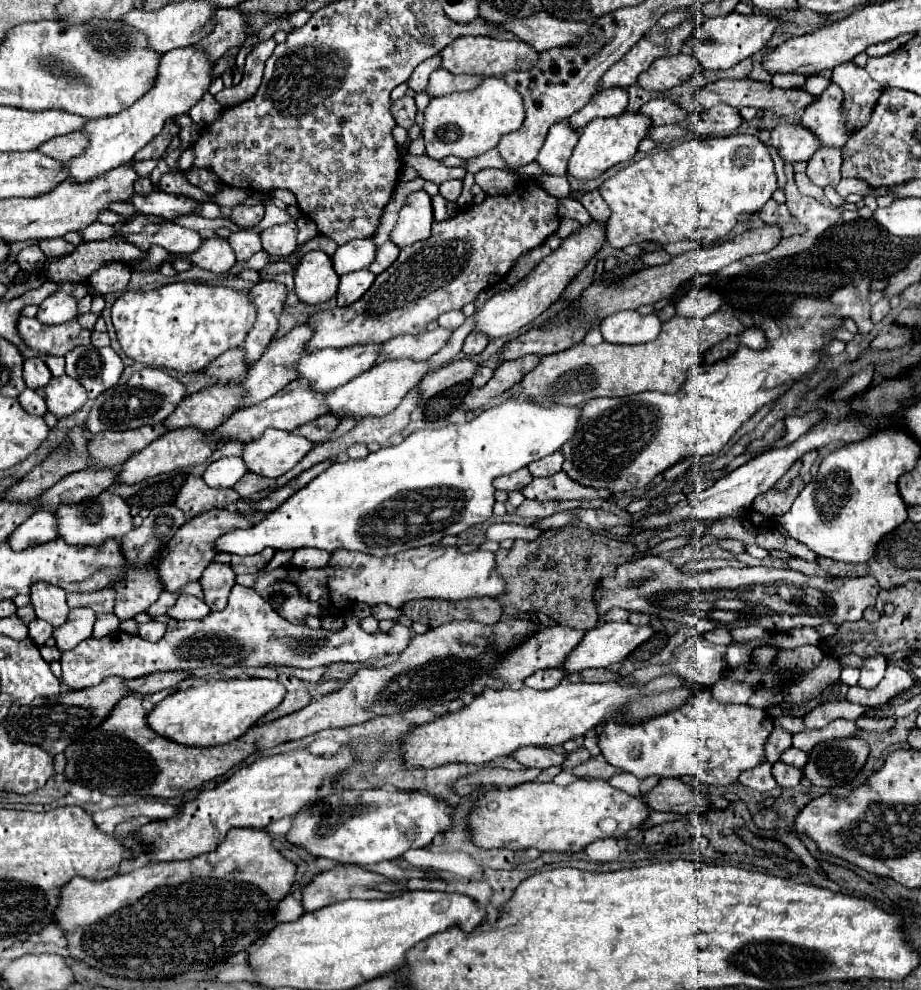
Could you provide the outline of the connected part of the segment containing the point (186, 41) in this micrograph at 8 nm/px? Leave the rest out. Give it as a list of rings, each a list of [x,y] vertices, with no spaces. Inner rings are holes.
[[[182,1],[182,3],[174,3],[174,5],[166,5],[158,11],[142,11],[142,9],[134,9],[130,13],[124,15],[124,19],[120,19],[122,23],[140,29],[140,33],[146,35],[150,49],[156,49],[158,53],[166,53],[178,47],[188,47],[198,43],[202,37],[206,37],[212,29],[214,29],[214,9],[206,3],[206,1]]]

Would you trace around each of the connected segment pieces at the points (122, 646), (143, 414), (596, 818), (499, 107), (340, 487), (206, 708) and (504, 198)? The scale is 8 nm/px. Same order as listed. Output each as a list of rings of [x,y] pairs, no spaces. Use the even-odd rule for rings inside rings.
[[[234,585],[228,597],[228,605],[222,611],[212,611],[208,617],[200,621],[178,621],[178,629],[168,627],[170,631],[156,643],[150,643],[138,635],[128,635],[124,631],[114,631],[102,639],[86,639],[80,645],[76,645],[70,651],[64,651],[60,661],[62,661],[62,683],[68,689],[86,689],[92,685],[102,683],[110,675],[118,675],[124,679],[136,679],[150,675],[154,671],[170,671],[170,669],[188,669],[188,659],[210,659],[212,663],[222,663],[222,665],[246,665],[246,667],[258,667],[258,665],[292,665],[292,667],[320,667],[320,665],[330,665],[336,661],[366,661],[372,657],[380,657],[386,653],[402,653],[412,639],[412,629],[404,627],[400,623],[394,623],[388,633],[376,631],[376,633],[366,633],[356,625],[356,617],[346,619],[346,625],[342,631],[330,633],[324,629],[310,629],[306,625],[294,625],[286,619],[282,619],[272,605],[252,587],[244,585]]]
[[[144,367],[142,371],[132,373],[124,385],[114,385],[112,389],[104,391],[94,399],[86,419],[86,427],[90,433],[100,433],[100,431],[126,431],[126,429],[138,429],[144,425],[158,425],[186,397],[188,397],[188,391],[178,379],[164,373],[162,369]]]
[[[576,779],[574,783],[562,787],[556,783],[522,783],[518,787],[506,791],[490,791],[486,793],[470,813],[470,827],[472,827],[472,841],[478,847],[492,849],[504,847],[510,851],[524,851],[524,849],[538,849],[538,851],[560,851],[560,853],[580,853],[590,843],[606,837],[624,839],[630,829],[640,829],[650,815],[650,807],[642,801],[642,797],[624,793],[614,789],[608,781],[602,779]],[[606,821],[614,821],[614,829],[610,831]]]
[[[488,77],[476,89],[458,91],[444,97],[436,97],[424,111],[424,141],[426,155],[432,159],[442,159],[456,155],[462,159],[478,157],[494,149],[502,135],[514,133],[524,123],[524,103],[516,89],[510,89],[504,79]]]
[[[506,399],[496,407],[482,411],[472,421],[464,425],[448,425],[442,429],[414,431],[400,445],[382,447],[364,459],[340,459],[322,471],[314,481],[294,493],[282,507],[268,513],[262,523],[250,529],[230,531],[218,539],[218,551],[234,555],[256,555],[266,547],[276,551],[318,547],[326,551],[352,549],[370,553],[376,557],[394,555],[406,549],[432,545],[444,535],[458,535],[464,529],[484,523],[492,517],[494,485],[492,481],[500,475],[518,471],[532,461],[538,461],[550,453],[562,449],[574,429],[578,427],[582,413],[580,407],[570,405],[550,405],[544,407],[532,399]]]
[[[218,679],[202,683],[200,687],[190,687],[186,691],[174,691],[164,701],[160,701],[154,711],[148,713],[148,725],[162,737],[168,737],[170,741],[178,741],[182,745],[192,747],[212,747],[212,745],[224,745],[238,737],[242,737],[258,719],[262,719],[266,713],[276,709],[286,697],[286,687],[280,681],[272,679]]]
[[[520,181],[516,191],[510,195],[488,195],[480,205],[470,205],[448,221],[436,221],[432,225],[432,235],[414,245],[402,247],[398,259],[382,271],[372,287],[360,301],[348,307],[334,307],[326,311],[312,313],[304,323],[312,329],[312,339],[304,345],[306,351],[320,349],[346,349],[354,345],[382,343],[398,335],[420,335],[426,331],[430,321],[436,321],[442,313],[452,309],[462,309],[466,303],[474,301],[476,295],[498,281],[502,281],[516,261],[530,249],[542,245],[552,233],[558,231],[560,217],[556,211],[558,199],[548,195],[536,181]]]

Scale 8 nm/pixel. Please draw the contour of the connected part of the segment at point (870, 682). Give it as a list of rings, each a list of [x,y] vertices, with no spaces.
[[[882,655],[866,659],[864,667],[860,669],[858,685],[864,689],[874,689],[880,683],[880,679],[884,677],[884,669],[886,669],[886,659]]]

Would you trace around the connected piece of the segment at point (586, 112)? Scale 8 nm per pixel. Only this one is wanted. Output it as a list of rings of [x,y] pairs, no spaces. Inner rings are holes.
[[[606,89],[600,95],[594,95],[580,111],[576,111],[568,123],[574,131],[586,127],[592,119],[598,117],[618,117],[628,105],[628,93],[624,89]]]

